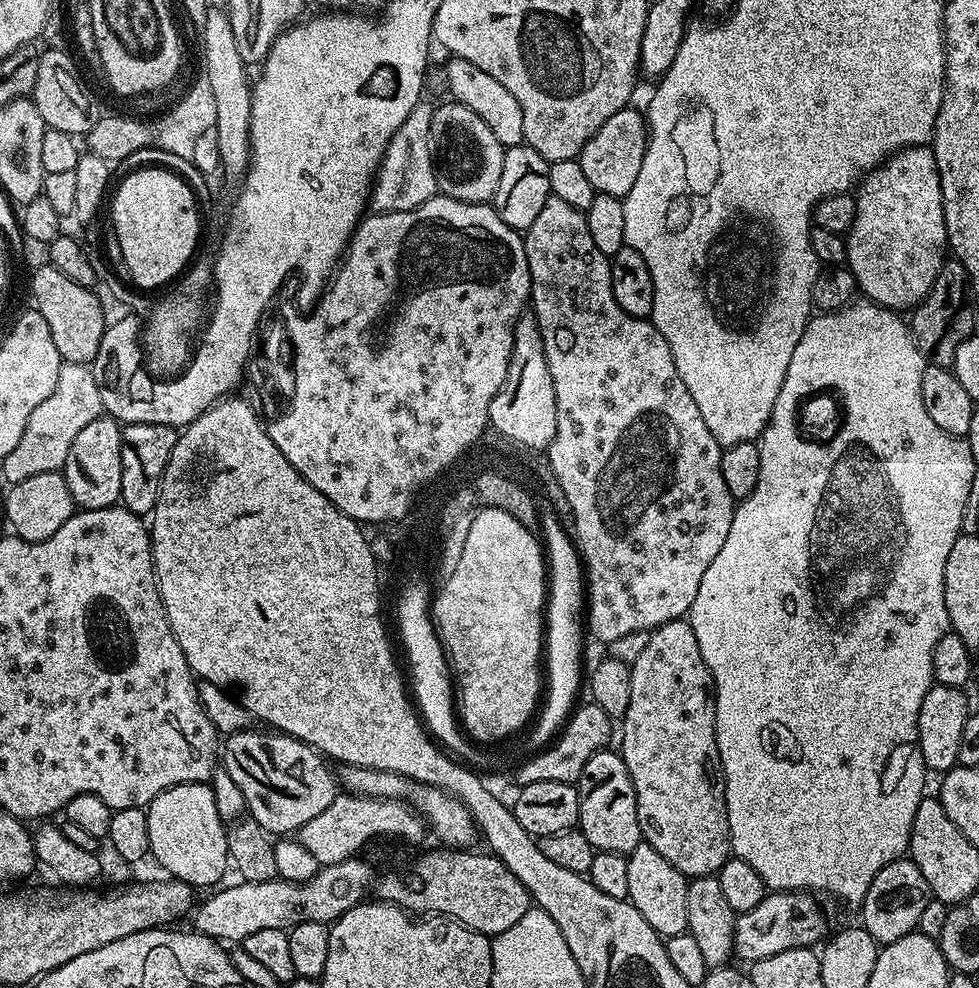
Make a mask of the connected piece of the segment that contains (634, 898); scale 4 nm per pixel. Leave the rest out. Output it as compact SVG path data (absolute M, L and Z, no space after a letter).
M642 842L632 852L627 853L626 882L630 885L628 900L636 907L638 914L646 918L648 925L653 928L661 938L677 936L688 931L686 918L686 890L688 880L674 867L654 846Z

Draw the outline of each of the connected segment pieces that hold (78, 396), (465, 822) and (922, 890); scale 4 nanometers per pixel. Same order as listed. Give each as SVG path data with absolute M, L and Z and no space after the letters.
M61 363L54 394L50 394L46 402L41 402L34 410L34 414L30 414L26 430L22 438L18 438L18 446L14 446L10 454L2 457L7 483L13 485L26 482L26 478L34 478L34 474L61 471L70 454L74 438L78 438L84 427L90 426L90 422L94 422L102 415L105 415L102 394L98 394L98 382L91 367L87 364Z
M353 764L343 765L339 770L341 772L338 772L338 784L345 793L353 796L376 796L379 800L407 801L422 817L430 832L444 843L441 845L464 850L471 845L468 843L472 839L477 839L478 829L468 812L468 807L461 800L455 800L449 792L443 792L441 788L429 784L418 784L414 780L407 780L404 776L386 770L374 770Z
M901 858L882 866L878 874L874 874L874 882L870 882L870 890L866 890L858 911L862 926L874 937L877 945L883 946L898 938L908 936L917 931L922 918L922 910L926 910L930 893L926 886L926 878L922 878L922 870L910 858Z

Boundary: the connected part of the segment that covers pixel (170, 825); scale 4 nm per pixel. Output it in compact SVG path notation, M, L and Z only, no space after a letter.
M211 783L179 784L168 788L152 800L146 811L151 859L156 859L171 879L186 882L196 890L211 889L221 883L219 880L223 878L224 871L230 868L228 834L222 818L218 818Z

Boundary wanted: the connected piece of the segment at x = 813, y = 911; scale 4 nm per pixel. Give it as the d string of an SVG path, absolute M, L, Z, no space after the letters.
M769 891L764 900L754 906L754 910L746 910L737 915L733 953L737 957L741 956L745 962L751 962L782 954L782 950L807 948L815 945L815 940L823 941L829 929L824 921L824 912L816 905L816 900L817 897L807 891Z

